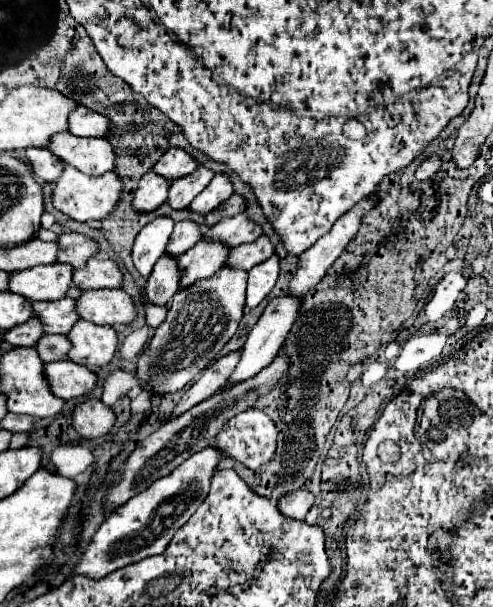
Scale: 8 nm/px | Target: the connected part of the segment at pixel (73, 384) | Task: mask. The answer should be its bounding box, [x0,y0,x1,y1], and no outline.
[42,359,96,399]

